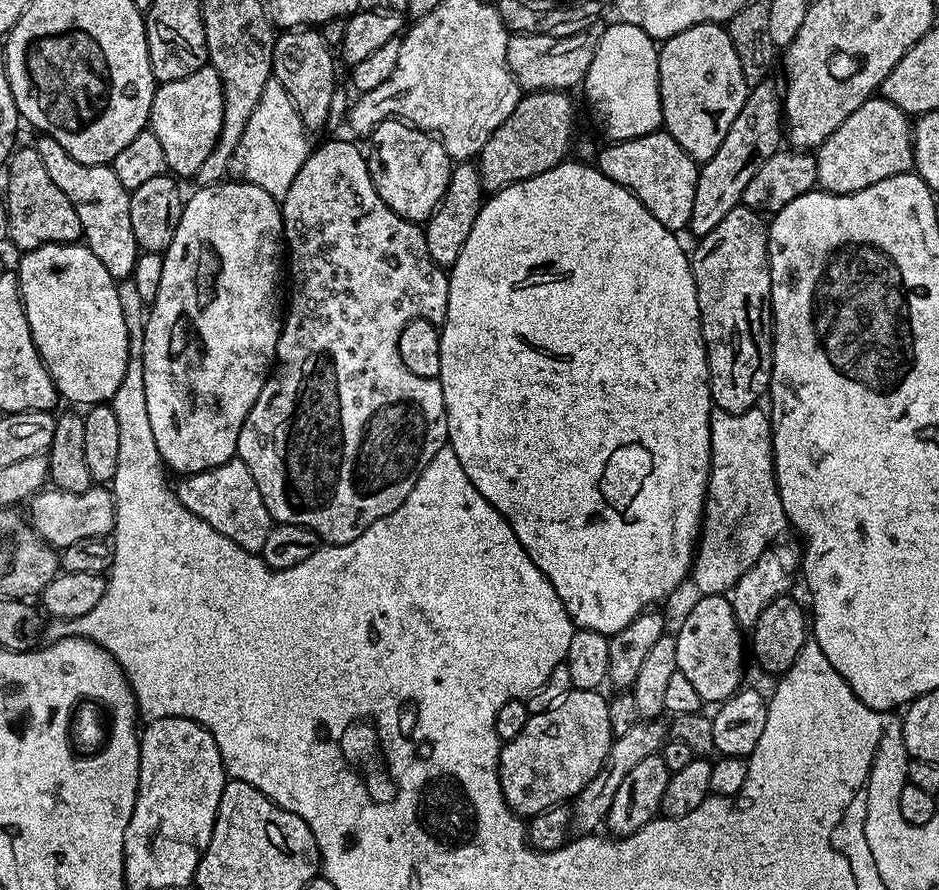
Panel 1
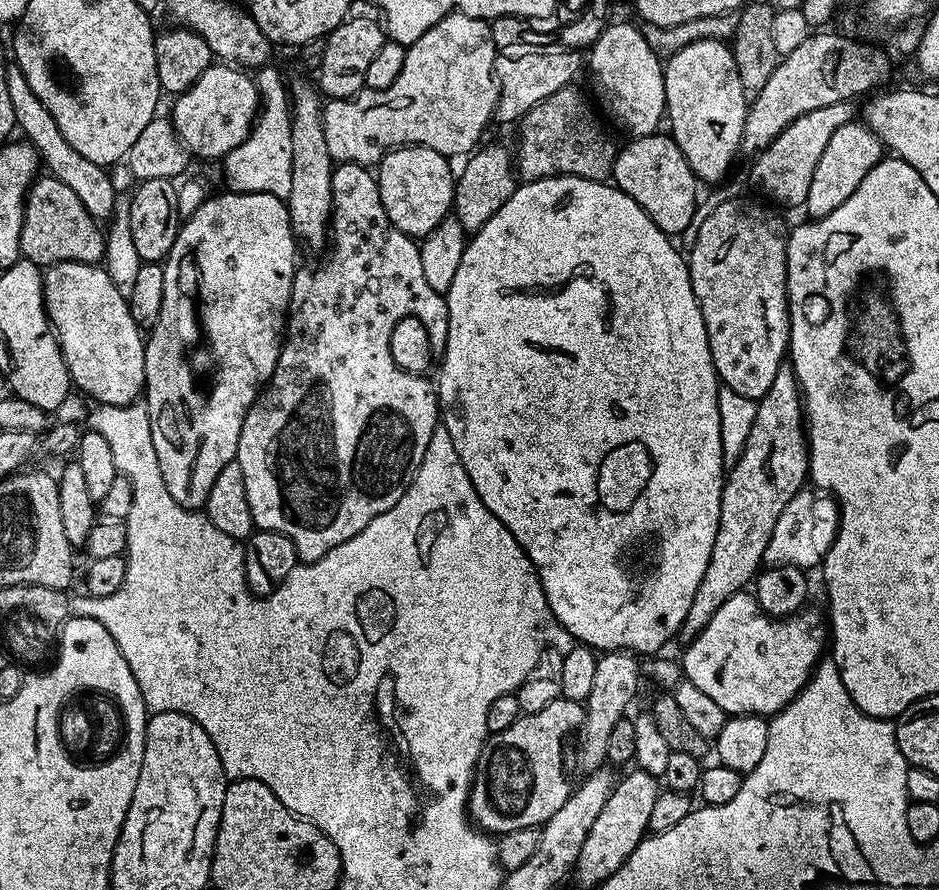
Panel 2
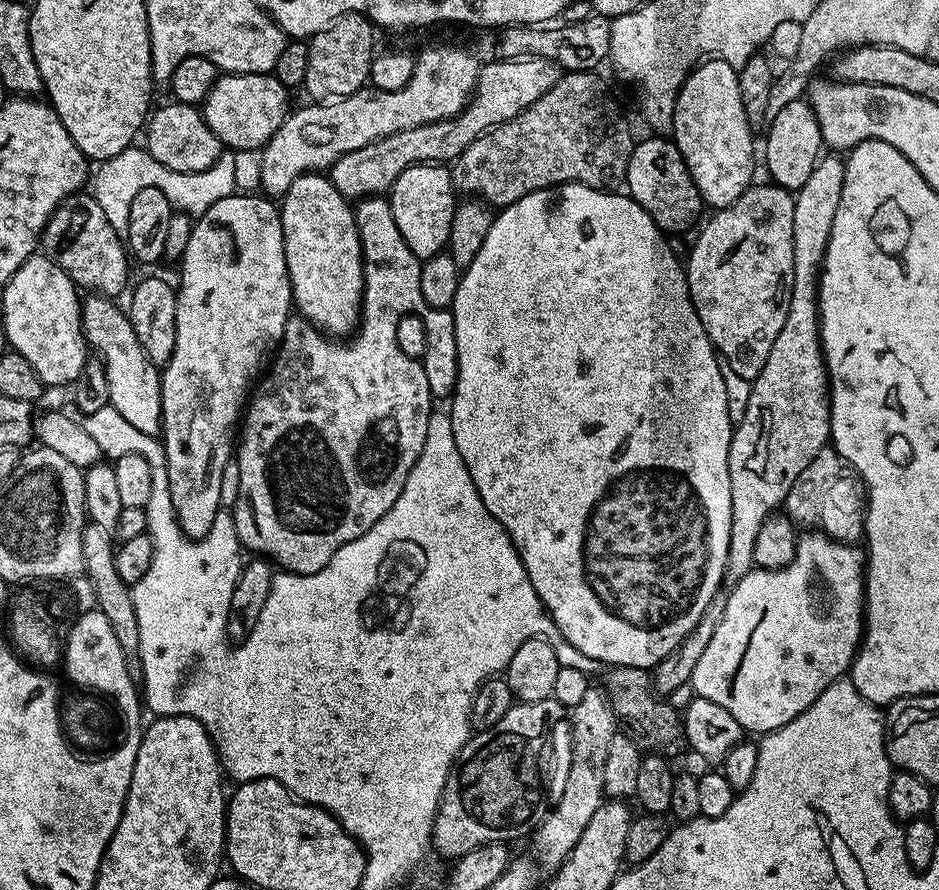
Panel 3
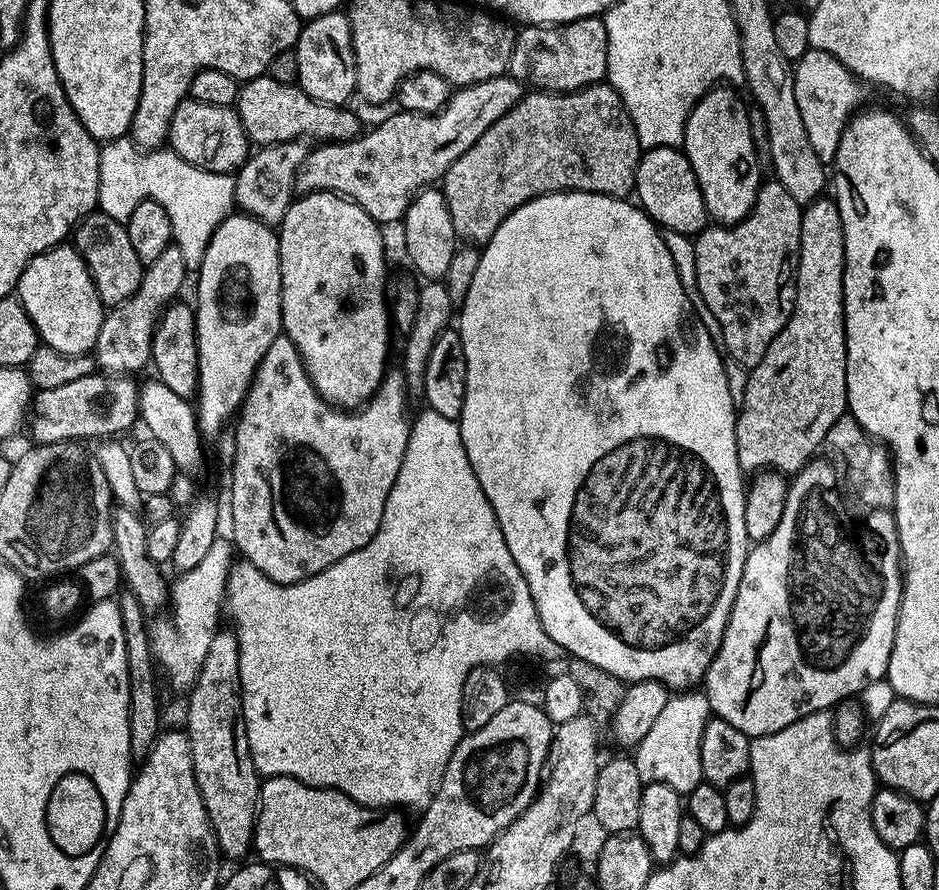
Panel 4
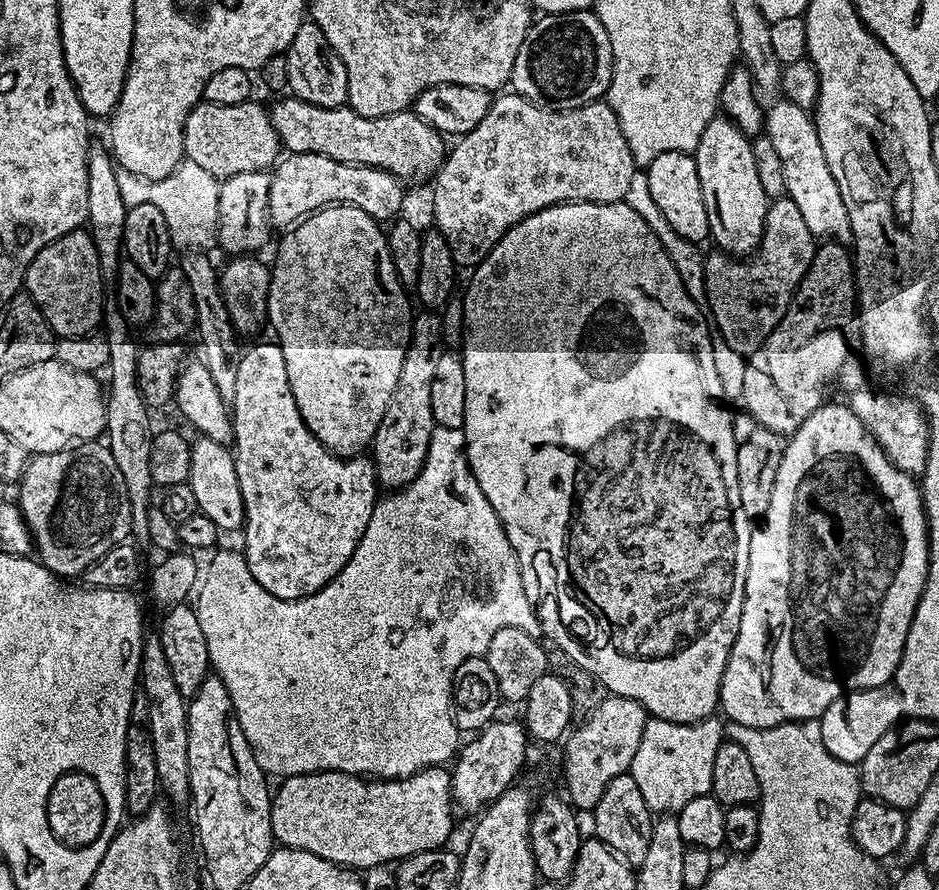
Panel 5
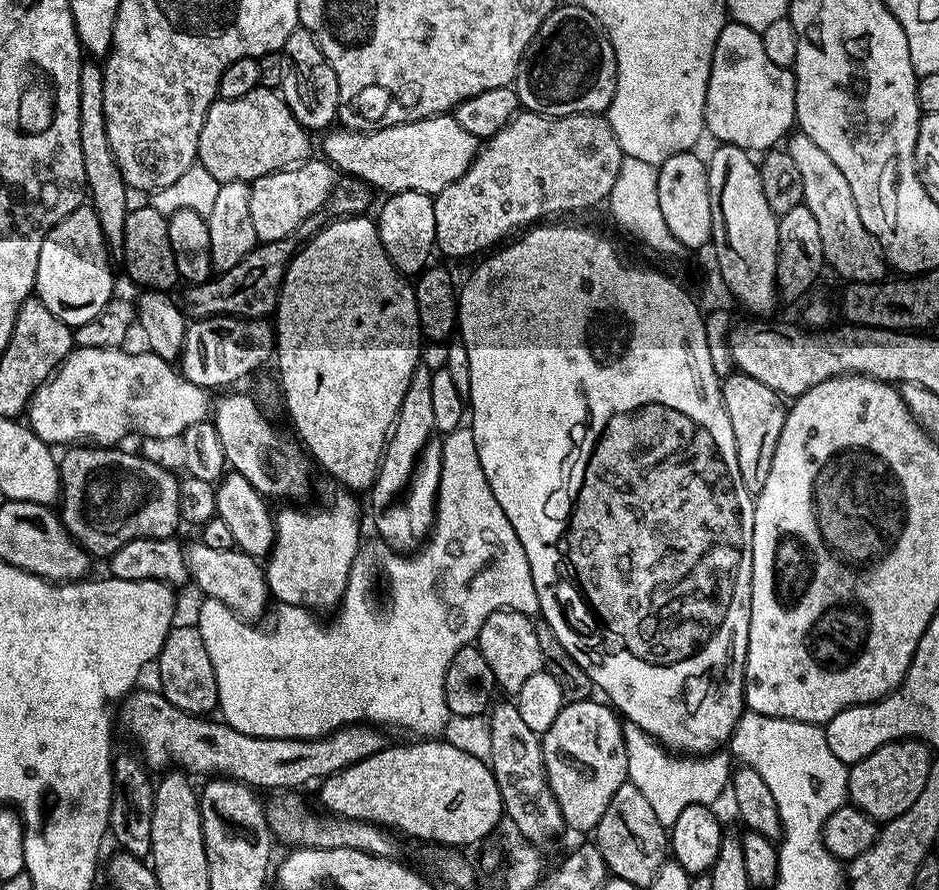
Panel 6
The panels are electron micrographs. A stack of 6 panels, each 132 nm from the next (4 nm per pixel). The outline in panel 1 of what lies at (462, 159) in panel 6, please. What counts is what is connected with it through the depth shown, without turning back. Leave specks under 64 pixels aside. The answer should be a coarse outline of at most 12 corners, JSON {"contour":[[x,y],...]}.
{"contour":[[210,66],[157,87],[150,130],[167,171],[195,177],[222,130]]}

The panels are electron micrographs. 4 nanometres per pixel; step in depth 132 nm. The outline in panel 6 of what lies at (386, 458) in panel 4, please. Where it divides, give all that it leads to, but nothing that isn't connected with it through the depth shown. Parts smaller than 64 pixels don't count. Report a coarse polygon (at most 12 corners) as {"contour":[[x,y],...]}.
{"contour":[[360,504],[284,506],[264,577],[280,604],[335,609],[360,548]]}

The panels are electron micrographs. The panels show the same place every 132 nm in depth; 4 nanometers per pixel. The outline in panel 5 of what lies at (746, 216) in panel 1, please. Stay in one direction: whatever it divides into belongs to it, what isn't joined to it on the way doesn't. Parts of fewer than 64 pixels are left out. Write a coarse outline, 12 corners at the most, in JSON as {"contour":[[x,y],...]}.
{"contour":[[785,194],[751,256],[705,255],[706,308],[747,358],[782,322],[817,237]]}

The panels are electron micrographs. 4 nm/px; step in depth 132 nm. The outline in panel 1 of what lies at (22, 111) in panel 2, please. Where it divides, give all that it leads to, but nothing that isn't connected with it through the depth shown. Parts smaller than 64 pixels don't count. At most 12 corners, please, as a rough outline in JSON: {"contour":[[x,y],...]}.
{"contour":[[54,138],[34,144],[70,198],[80,235],[113,280],[138,255],[129,189],[111,166],[70,158]]}

